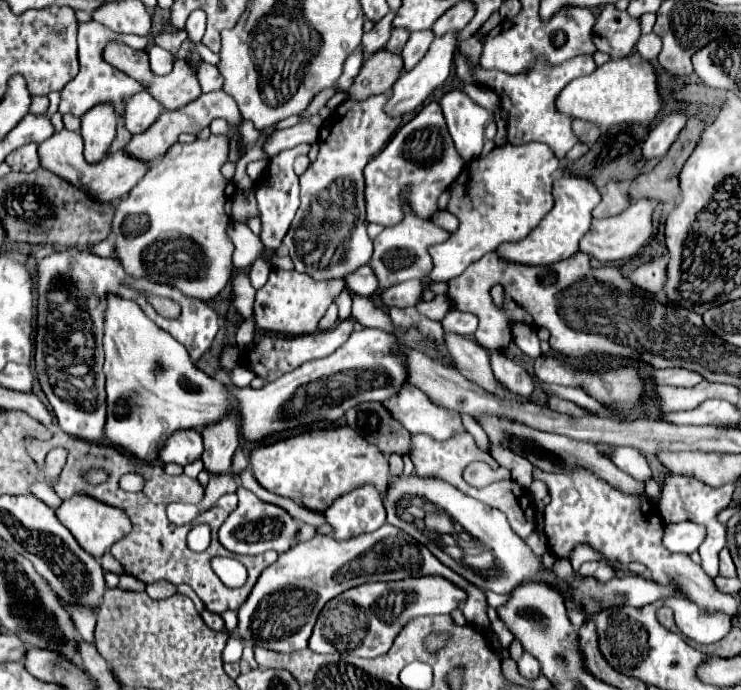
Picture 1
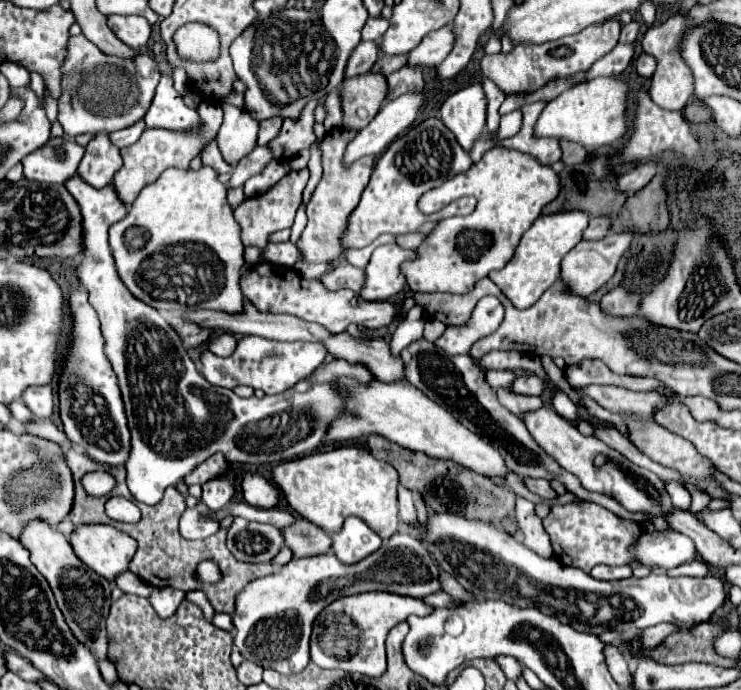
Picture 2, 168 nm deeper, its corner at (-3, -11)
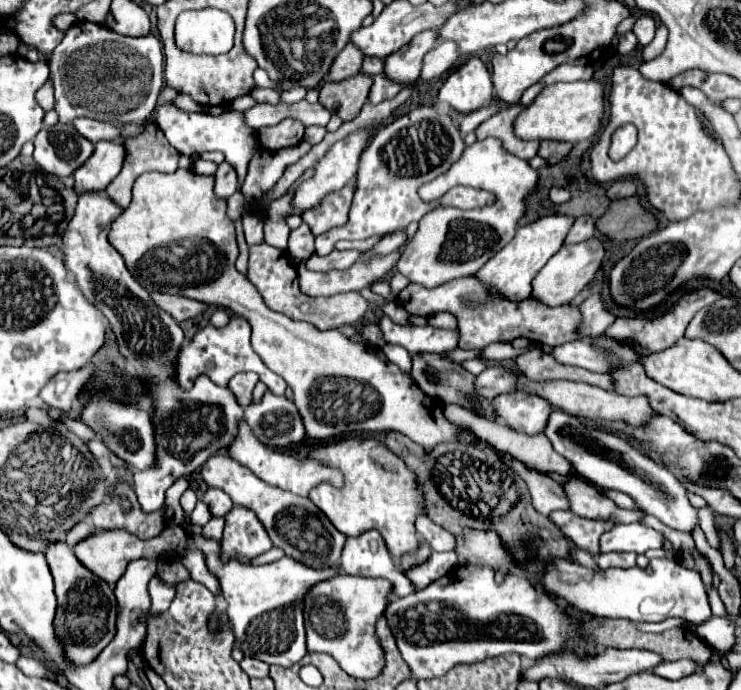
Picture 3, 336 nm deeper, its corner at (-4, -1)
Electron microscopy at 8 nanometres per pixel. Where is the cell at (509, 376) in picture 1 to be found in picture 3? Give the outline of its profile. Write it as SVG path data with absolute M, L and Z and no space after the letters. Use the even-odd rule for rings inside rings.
M515 390L511 394L499 394L495 400L495 410L503 422L513 430L523 430L525 434L537 434L545 428L551 412L551 404L545 398L527 394L525 390Z

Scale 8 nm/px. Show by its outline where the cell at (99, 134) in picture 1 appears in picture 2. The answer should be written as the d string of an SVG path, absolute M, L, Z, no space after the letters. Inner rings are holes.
M96 134L96 138L86 146L86 154L78 166L78 176L94 188L104 188L120 168L120 150L110 144L108 134Z

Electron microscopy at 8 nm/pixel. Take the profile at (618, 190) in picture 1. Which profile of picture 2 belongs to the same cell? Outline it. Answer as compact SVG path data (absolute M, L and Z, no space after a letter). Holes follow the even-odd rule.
M604 216L590 218L590 224L588 224L588 228L584 230L582 238L584 238L584 240L600 240L600 238L604 238L604 236L608 234L608 228L610 228L608 218L604 218Z

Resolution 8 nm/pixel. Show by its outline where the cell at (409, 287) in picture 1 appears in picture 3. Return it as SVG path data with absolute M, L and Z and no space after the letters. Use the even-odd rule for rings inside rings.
M265 242L249 248L247 278L259 290L259 294L263 296L265 304L271 310L283 312L285 316L289 316L293 320L309 322L309 324L317 326L319 330L331 330L339 324L355 324L367 314L367 310L371 306L359 292L347 292L347 294L335 294L335 296L317 296L317 298L303 294L299 288L297 268L291 262L291 258L287 254L281 254L279 248L273 248Z

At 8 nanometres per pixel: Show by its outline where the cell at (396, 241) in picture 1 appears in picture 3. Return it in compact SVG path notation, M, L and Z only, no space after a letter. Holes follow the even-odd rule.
M395 250L391 254L375 254L367 260L355 262L347 270L331 270L331 272L313 272L307 270L305 262L299 262L297 274L299 274L299 284L301 290L309 296L333 296L339 292L349 292L349 290L363 290L371 286L373 282L385 278L399 262L401 250Z

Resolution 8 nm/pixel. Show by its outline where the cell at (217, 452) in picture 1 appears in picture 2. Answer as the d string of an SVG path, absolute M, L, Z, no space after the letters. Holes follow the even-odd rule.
M234 472L230 476L220 476L220 480L210 480L210 484L202 486L202 502L210 510L224 508L234 496Z

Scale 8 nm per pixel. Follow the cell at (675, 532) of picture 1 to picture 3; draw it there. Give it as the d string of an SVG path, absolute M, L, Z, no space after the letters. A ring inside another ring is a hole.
M617 524L601 536L601 552L635 552L663 548L665 536L645 524Z

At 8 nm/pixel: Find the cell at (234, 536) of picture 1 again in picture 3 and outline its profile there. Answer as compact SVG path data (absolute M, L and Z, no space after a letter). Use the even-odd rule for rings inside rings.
M233 506L225 518L227 522L221 540L225 560L235 560L239 556L255 558L273 546L271 538L267 538L267 530L263 530L263 524L259 518L255 518L253 510L247 510L245 506Z

